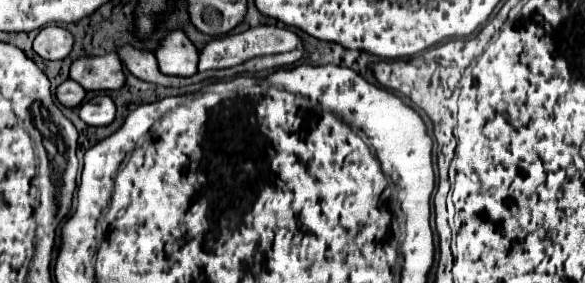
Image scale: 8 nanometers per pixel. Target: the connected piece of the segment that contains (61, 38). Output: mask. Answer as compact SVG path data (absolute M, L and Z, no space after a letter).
M48 25L44 29L40 29L40 33L36 35L32 49L42 57L42 59L64 59L70 51L72 51L72 43L74 37L56 25Z

